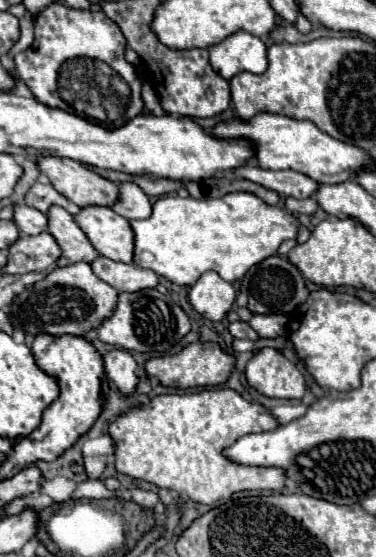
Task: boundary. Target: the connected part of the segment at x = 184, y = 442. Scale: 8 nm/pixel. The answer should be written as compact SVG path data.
M232 388L220 390L202 390L196 394L164 394L150 400L140 410L130 410L118 416L108 432L116 446L116 470L128 474L138 480L146 480L160 488L176 490L180 494L188 494L194 502L214 504L222 498L230 498L240 490L276 490L280 492L286 484L284 468L258 468L258 466L240 466L224 456L224 450L232 446L244 434L260 434L264 430L272 430L278 426L278 420L270 414L268 408L256 402L244 400Z

